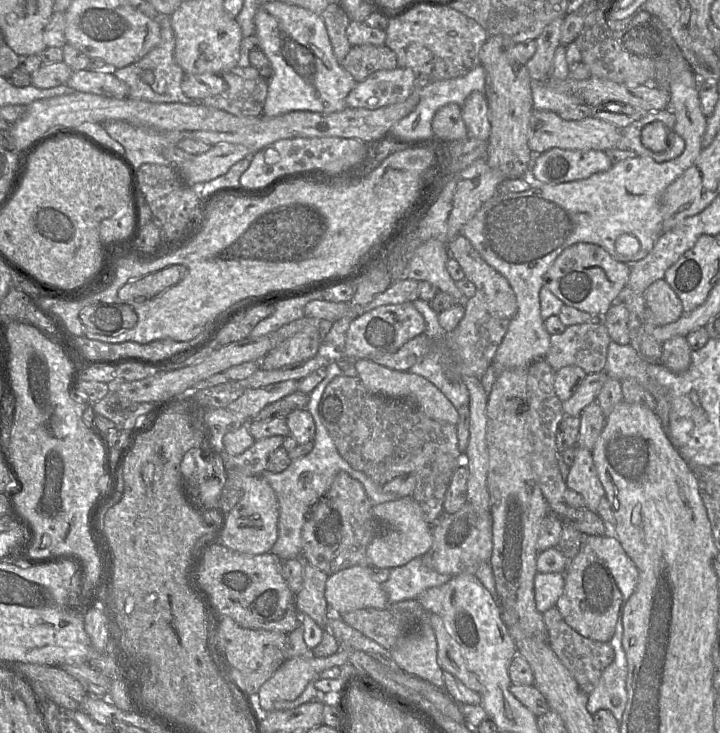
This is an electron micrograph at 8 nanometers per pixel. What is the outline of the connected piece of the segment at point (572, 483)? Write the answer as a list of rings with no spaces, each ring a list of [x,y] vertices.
[[[580,446],[575,447],[574,464],[566,480],[570,490],[579,493],[585,500],[586,508],[597,513],[605,490],[598,477],[591,451]]]

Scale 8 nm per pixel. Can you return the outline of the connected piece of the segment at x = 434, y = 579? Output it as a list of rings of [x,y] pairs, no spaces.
[[[423,556],[391,569],[386,582],[380,583],[391,604],[417,599],[424,591],[445,584],[452,576],[438,573],[423,563]]]

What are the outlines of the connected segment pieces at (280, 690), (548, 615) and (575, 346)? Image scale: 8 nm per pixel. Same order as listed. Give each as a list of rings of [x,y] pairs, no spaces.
[[[340,649],[328,657],[302,658],[285,660],[259,689],[257,696],[264,712],[271,712],[276,701],[294,701],[311,681],[316,681],[319,674],[334,666],[341,667],[349,661],[350,651]]]
[[[556,606],[543,613],[543,620],[552,650],[576,680],[579,688],[590,694],[595,689],[602,671],[614,660],[615,654],[610,642],[595,641],[580,635],[565,622]]]
[[[603,323],[568,326],[563,333],[551,335],[550,347],[544,359],[555,371],[565,366],[578,366],[586,374],[601,372],[606,365],[610,341],[612,340]]]

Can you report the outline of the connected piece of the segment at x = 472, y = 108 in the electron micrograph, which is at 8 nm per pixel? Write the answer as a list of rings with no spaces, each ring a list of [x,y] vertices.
[[[472,92],[461,106],[462,119],[467,127],[469,136],[481,141],[488,141],[491,124],[489,105],[482,92]]]

